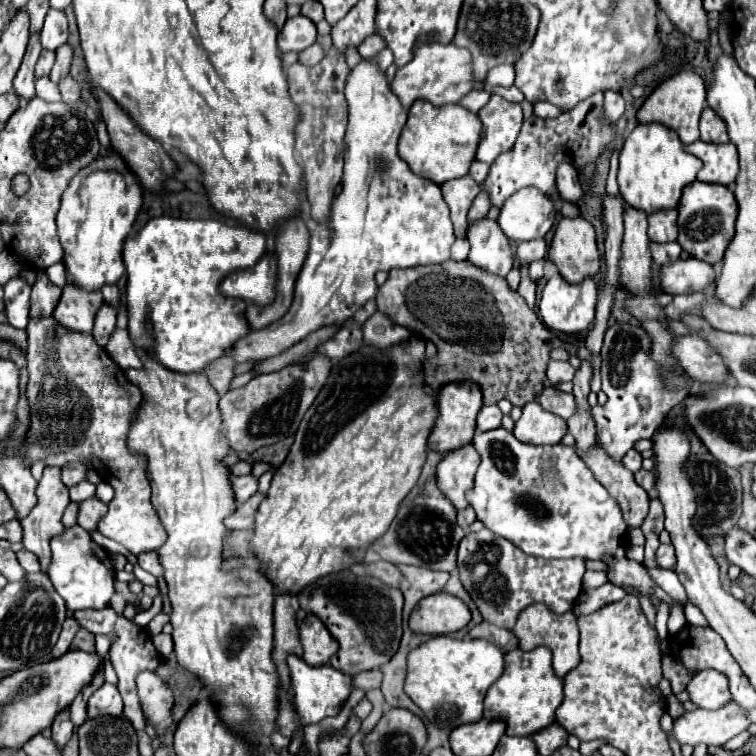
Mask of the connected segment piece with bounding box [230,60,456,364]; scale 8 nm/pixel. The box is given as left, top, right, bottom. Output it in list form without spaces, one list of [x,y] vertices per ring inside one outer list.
[[[370,60],[358,62],[346,80],[348,132],[344,148],[342,192],[332,202],[326,224],[308,220],[310,252],[298,274],[290,310],[268,328],[240,338],[230,356],[236,364],[266,360],[326,324],[344,324],[366,300],[376,296],[374,272],[442,264],[450,258],[454,228],[440,186],[414,176],[400,160],[396,144],[406,110],[392,94],[386,74]]]

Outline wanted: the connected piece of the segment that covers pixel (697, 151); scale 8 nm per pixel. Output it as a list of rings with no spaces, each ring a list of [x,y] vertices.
[[[692,142],[686,146],[690,154],[704,162],[702,170],[698,172],[700,182],[714,182],[714,184],[732,184],[738,174],[738,152],[732,142],[728,144],[708,144],[708,142]]]

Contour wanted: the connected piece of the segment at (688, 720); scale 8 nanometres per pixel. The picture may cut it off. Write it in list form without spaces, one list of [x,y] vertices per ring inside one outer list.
[[[734,700],[718,708],[716,712],[704,712],[702,708],[686,712],[674,722],[672,736],[680,744],[696,746],[704,742],[706,746],[722,746],[736,734],[744,732],[750,726],[746,710],[742,710]]]

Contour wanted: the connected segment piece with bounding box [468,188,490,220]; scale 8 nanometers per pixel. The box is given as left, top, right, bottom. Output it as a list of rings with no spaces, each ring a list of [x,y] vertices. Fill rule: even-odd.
[[[484,188],[480,190],[480,194],[476,196],[470,212],[468,212],[468,218],[470,220],[476,220],[476,218],[484,218],[490,210],[490,204],[488,204],[488,192],[484,192]]]

